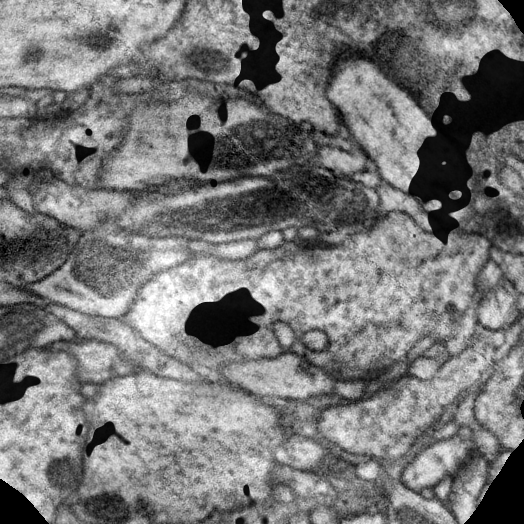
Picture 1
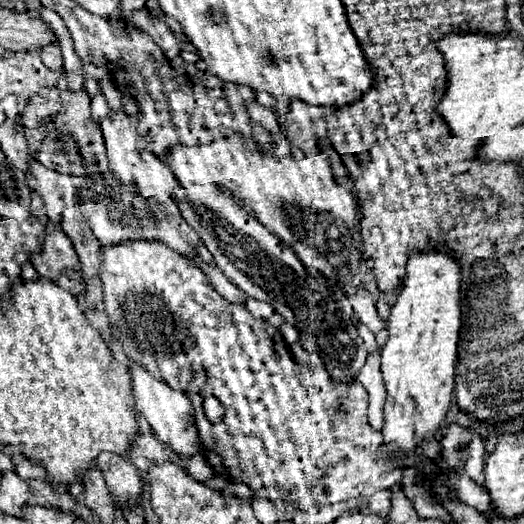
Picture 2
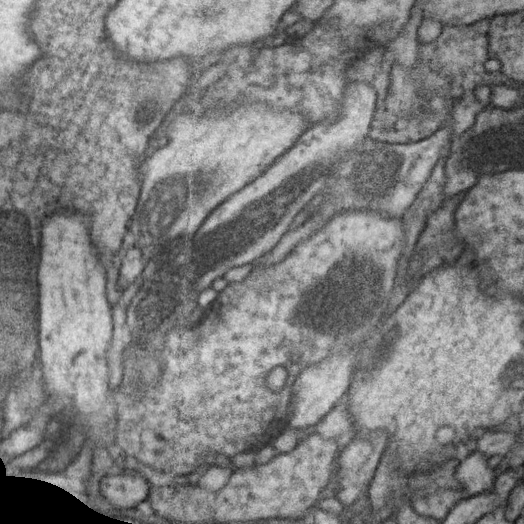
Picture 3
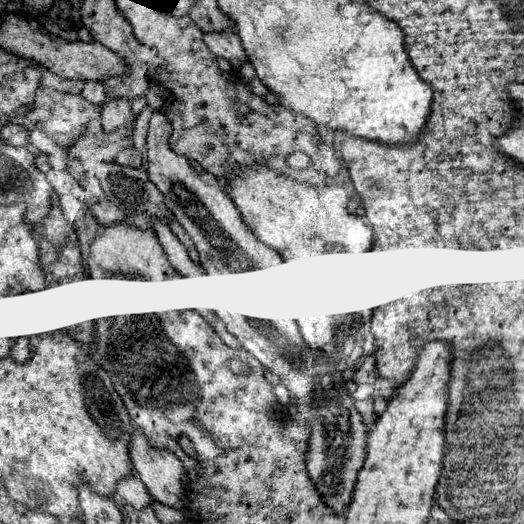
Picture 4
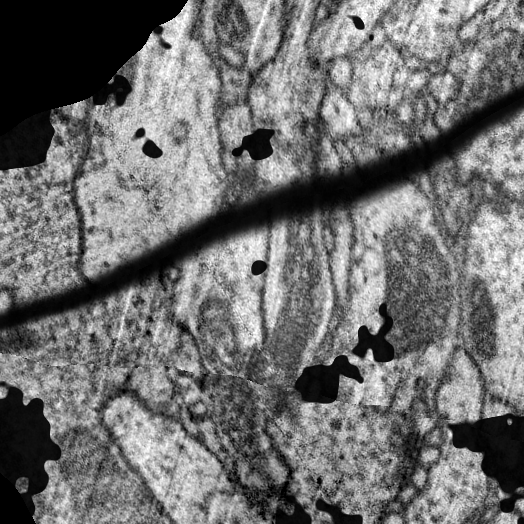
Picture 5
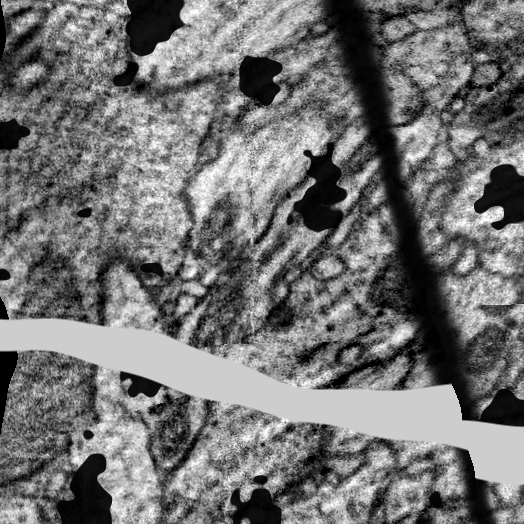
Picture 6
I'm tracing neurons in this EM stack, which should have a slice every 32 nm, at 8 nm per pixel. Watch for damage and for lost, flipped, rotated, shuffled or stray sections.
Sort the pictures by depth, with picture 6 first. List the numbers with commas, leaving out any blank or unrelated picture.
6, 4, 5, 3, 2, 1

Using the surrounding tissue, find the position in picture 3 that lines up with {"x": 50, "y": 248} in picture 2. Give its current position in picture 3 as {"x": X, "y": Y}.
{"x": 449, "y": 228}

